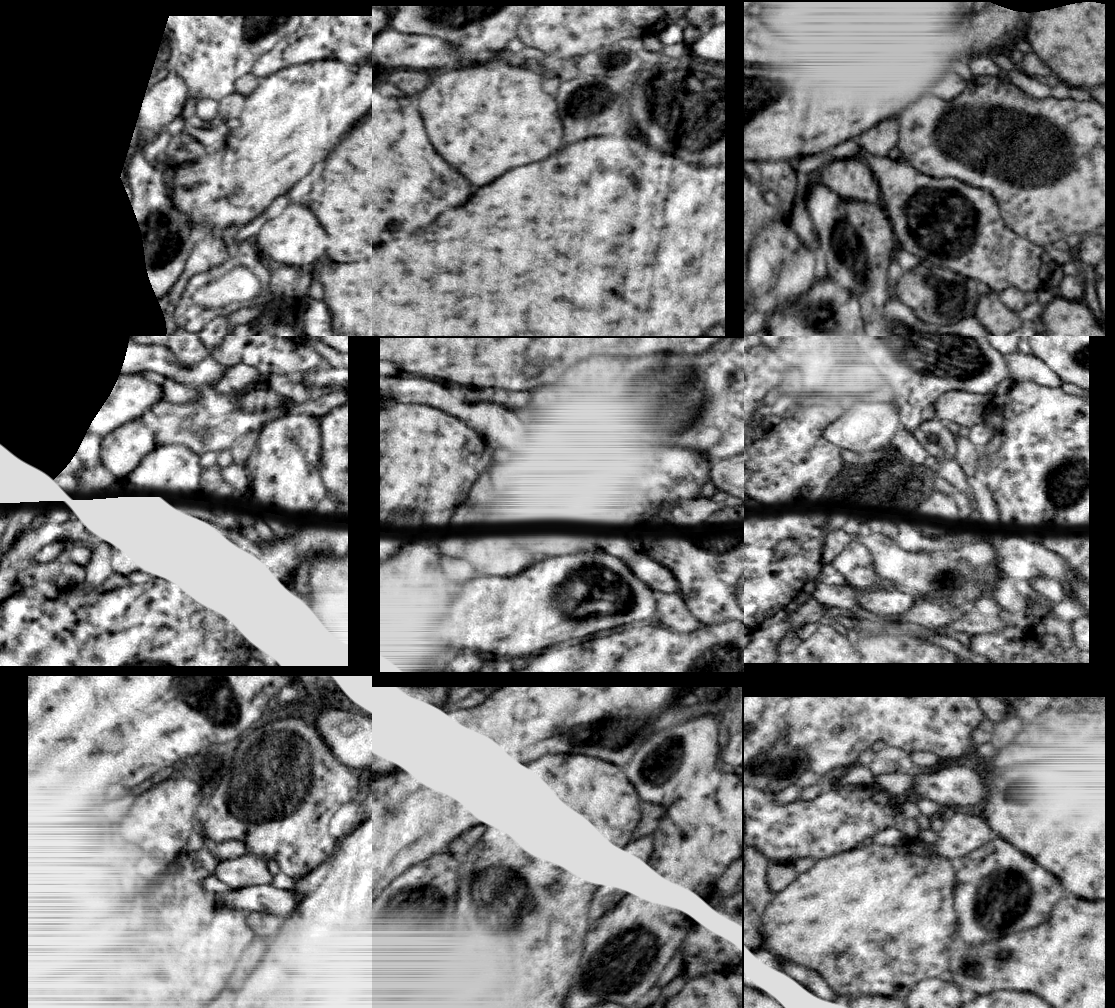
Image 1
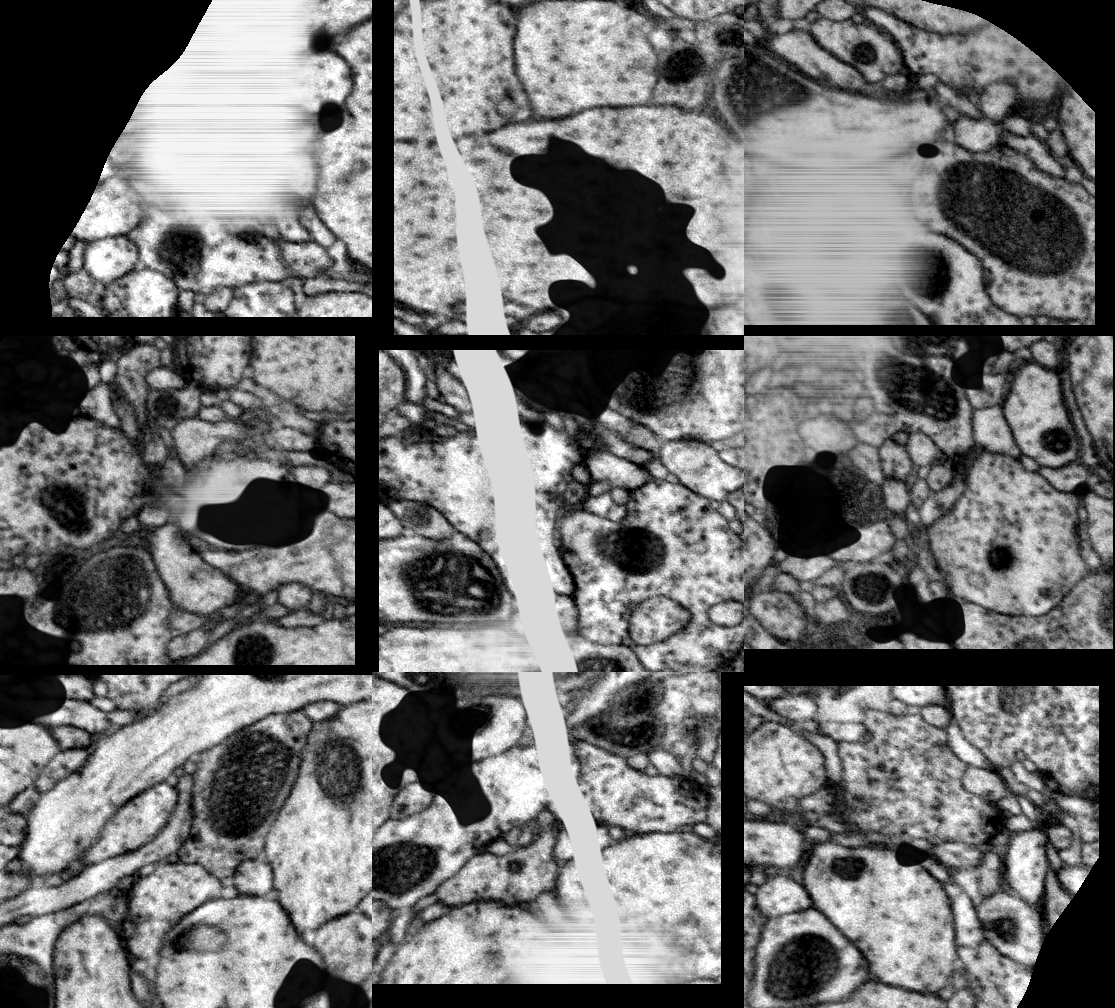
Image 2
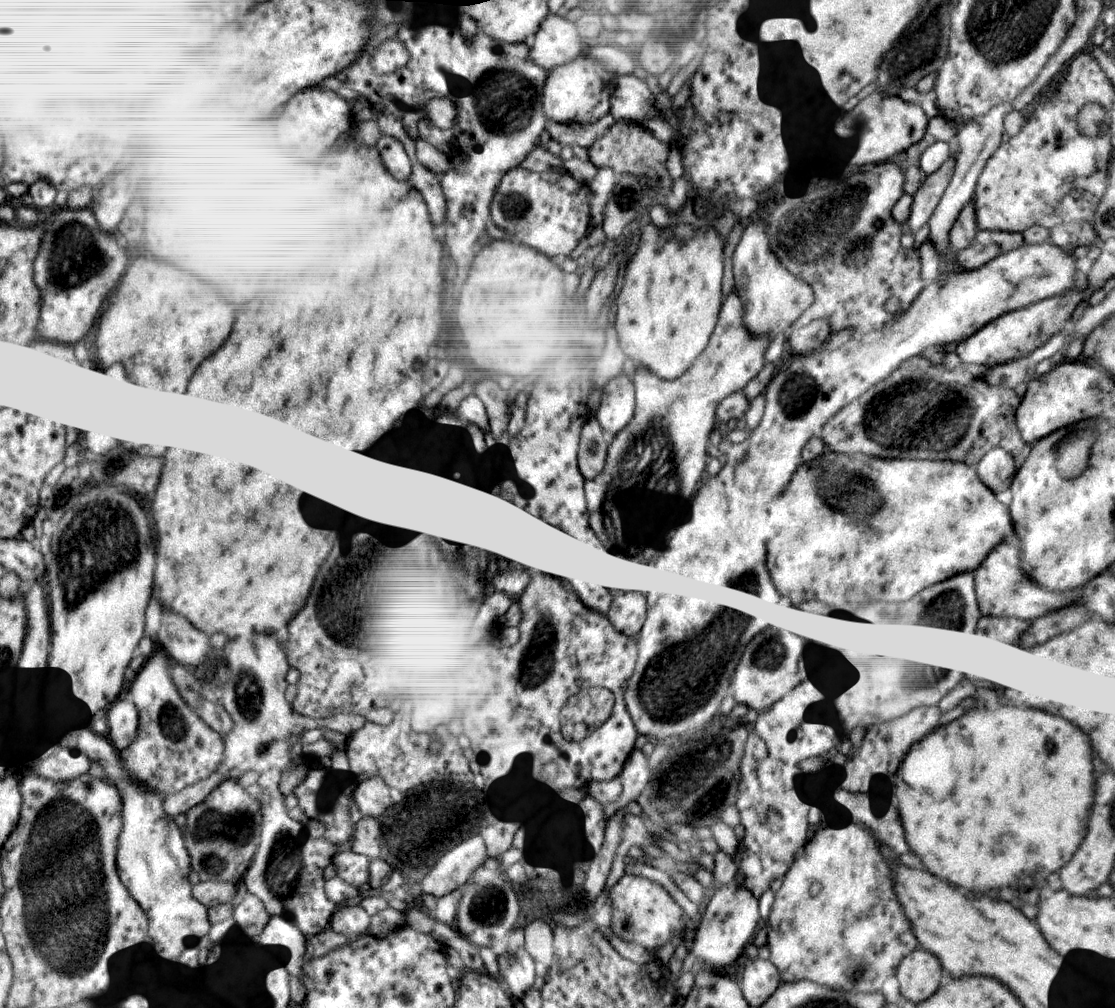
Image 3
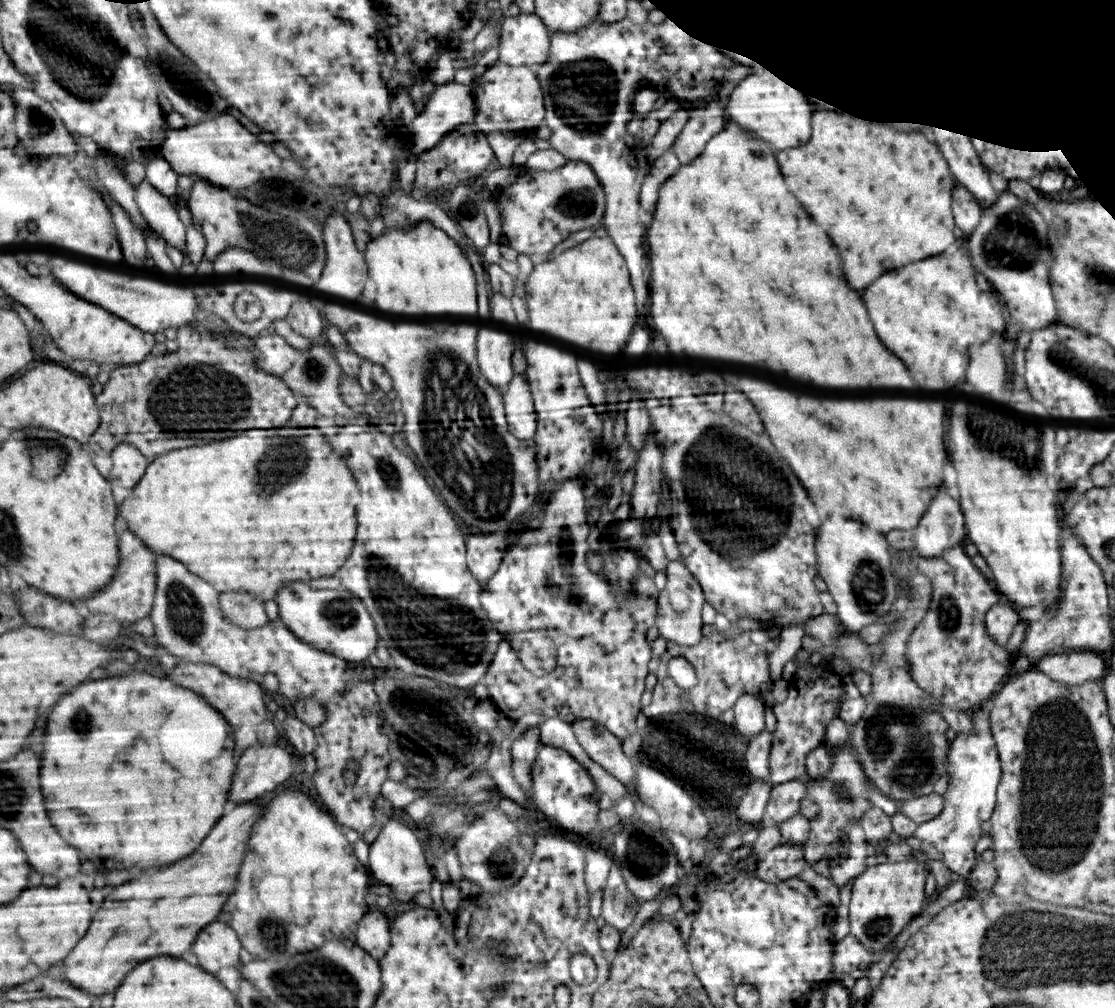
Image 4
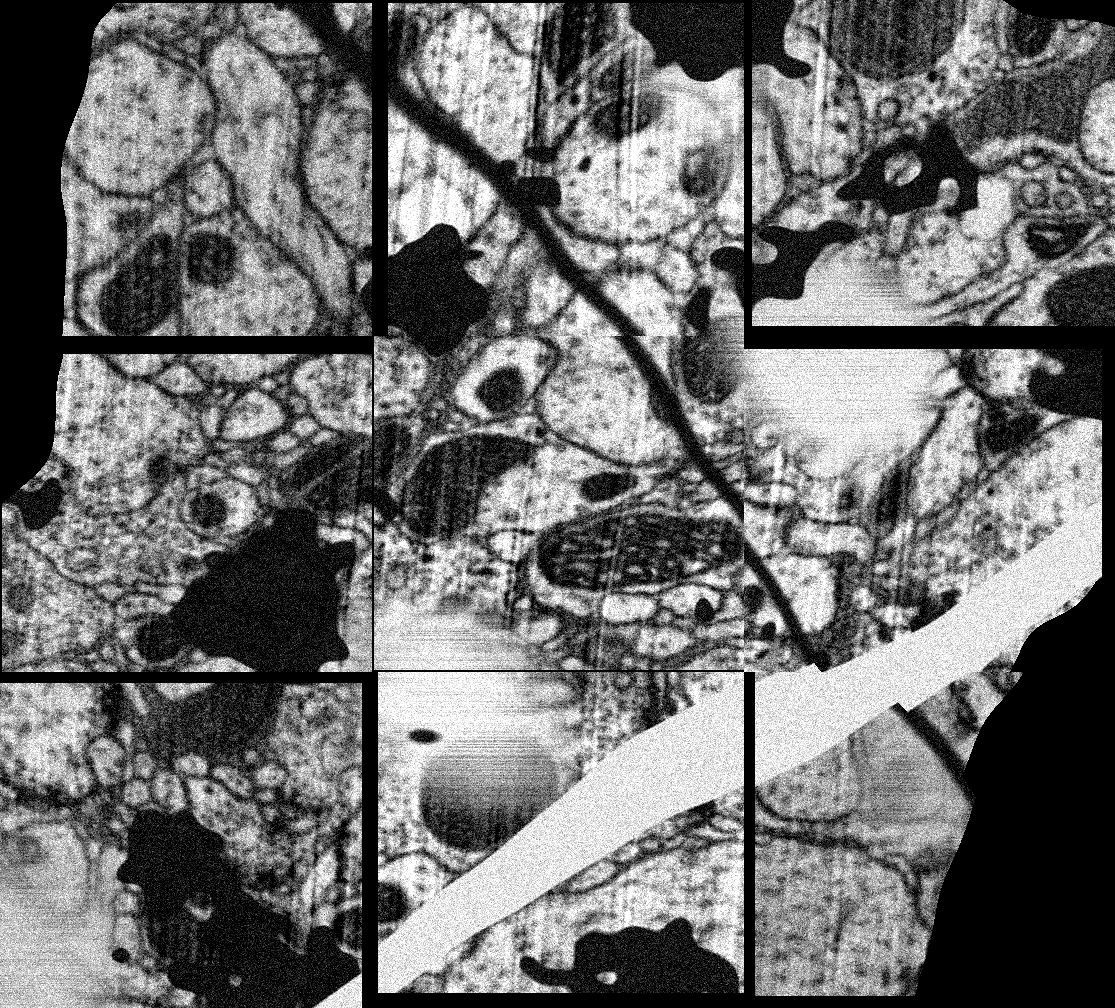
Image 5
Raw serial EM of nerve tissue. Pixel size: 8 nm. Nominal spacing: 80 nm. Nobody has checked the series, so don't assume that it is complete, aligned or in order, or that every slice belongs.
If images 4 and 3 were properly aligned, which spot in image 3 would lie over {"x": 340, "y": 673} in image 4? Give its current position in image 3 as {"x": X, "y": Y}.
{"x": 780, "y": 718}

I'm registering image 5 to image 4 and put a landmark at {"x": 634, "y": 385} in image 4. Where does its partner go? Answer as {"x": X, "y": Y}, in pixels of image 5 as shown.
{"x": 611, "y": 707}

